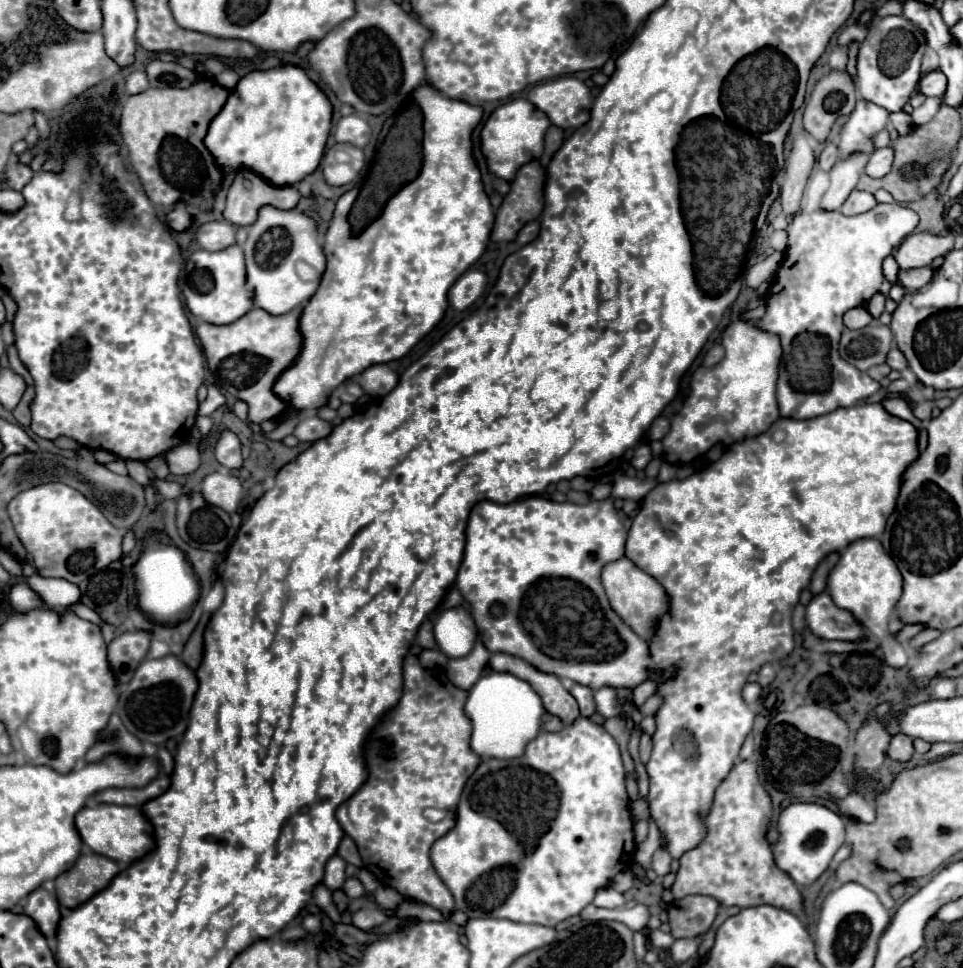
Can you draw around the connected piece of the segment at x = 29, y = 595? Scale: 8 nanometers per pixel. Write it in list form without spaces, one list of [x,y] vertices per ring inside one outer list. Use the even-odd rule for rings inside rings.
[[[25,583],[13,585],[13,589],[9,593],[9,601],[11,601],[13,611],[17,611],[17,613],[25,613],[25,611],[31,611],[35,607],[45,607],[41,603],[41,599],[35,595],[35,591]]]

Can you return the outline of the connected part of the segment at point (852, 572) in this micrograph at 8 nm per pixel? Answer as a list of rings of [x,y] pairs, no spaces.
[[[857,539],[857,543],[851,543],[833,567],[827,581],[827,593],[833,597],[835,605],[851,611],[865,625],[867,633],[873,635],[883,649],[885,663],[895,669],[903,669],[911,661],[907,647],[893,639],[893,633],[889,633],[889,619],[897,607],[901,591],[901,571],[897,571],[897,563],[893,563],[893,557],[881,547],[879,539]]]

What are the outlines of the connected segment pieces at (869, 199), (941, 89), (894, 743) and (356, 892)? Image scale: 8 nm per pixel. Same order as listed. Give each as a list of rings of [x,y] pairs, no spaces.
[[[855,189],[855,191],[847,197],[847,201],[841,205],[839,211],[841,211],[843,215],[859,215],[859,213],[865,213],[865,211],[873,209],[875,205],[877,205],[877,201],[875,201],[875,197],[873,197],[871,193]]]
[[[931,71],[921,77],[919,91],[927,97],[943,97],[945,95],[945,81],[947,81],[947,77],[941,71]]]
[[[893,735],[887,755],[895,761],[909,761],[913,755],[913,739],[907,735]]]
[[[349,877],[349,879],[345,881],[345,885],[343,885],[343,891],[345,891],[351,899],[361,897],[361,895],[365,893],[365,889],[363,889],[363,885],[361,885],[361,881],[359,881],[357,877]]]

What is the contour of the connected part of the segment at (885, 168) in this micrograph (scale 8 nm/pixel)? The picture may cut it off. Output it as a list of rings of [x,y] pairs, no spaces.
[[[891,147],[875,149],[869,157],[865,173],[871,177],[883,177],[891,171],[891,165],[893,165],[893,149]]]

